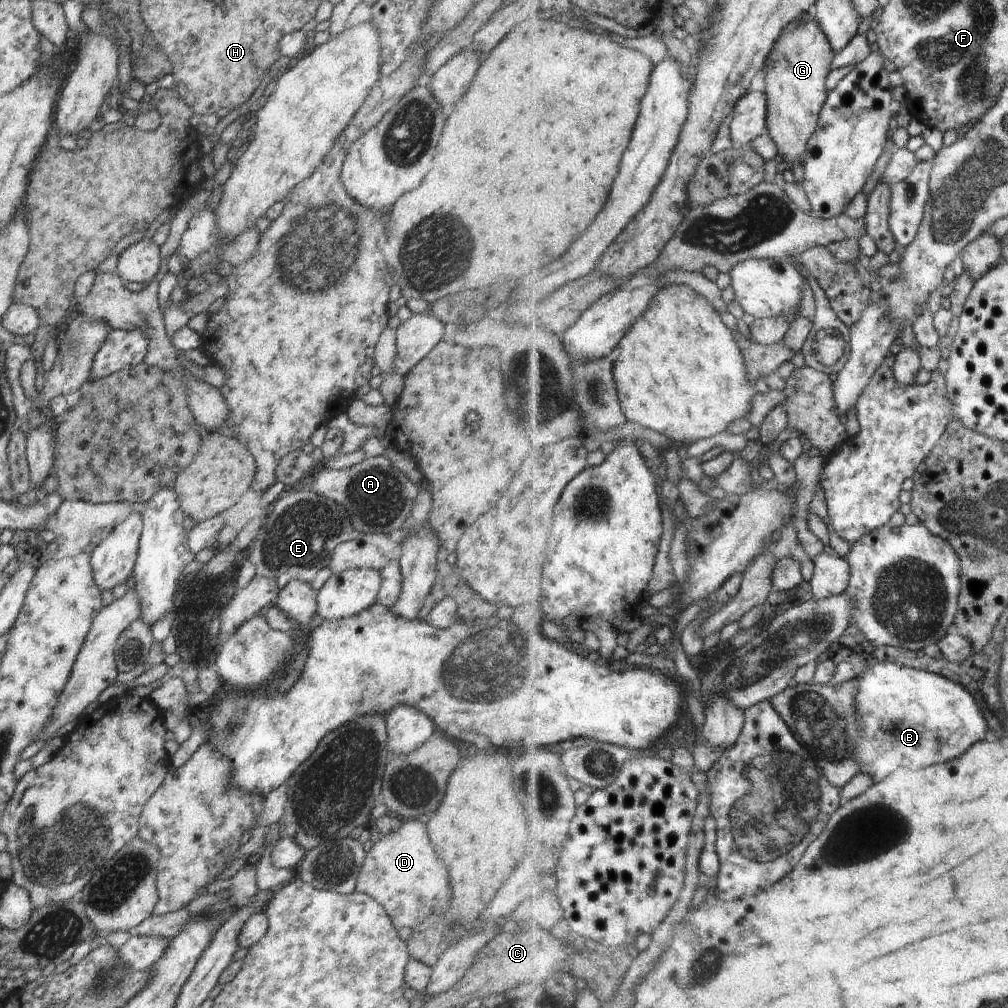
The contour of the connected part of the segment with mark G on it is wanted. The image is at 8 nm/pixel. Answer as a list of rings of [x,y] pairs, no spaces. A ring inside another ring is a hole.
[[[815,12],[804,14],[799,20],[789,25],[784,31],[777,47],[774,48],[767,66],[765,67],[765,93],[768,96],[768,132],[778,146],[778,154],[789,162],[791,168],[805,160],[808,144],[814,132],[817,131],[821,112],[829,99],[826,88],[828,76],[834,66],[837,53],[834,50],[830,36],[824,32],[822,24],[814,17]]]

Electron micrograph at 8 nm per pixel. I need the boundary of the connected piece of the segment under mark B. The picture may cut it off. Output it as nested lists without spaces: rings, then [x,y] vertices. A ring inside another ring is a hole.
[[[886,662],[886,664],[876,664],[872,666],[870,670],[866,671],[864,676],[859,676],[858,680],[858,720],[862,722],[860,724],[860,740],[858,740],[858,762],[862,766],[864,773],[870,774],[875,779],[875,782],[880,782],[884,779],[888,779],[890,775],[893,775],[900,767],[921,769],[924,767],[934,766],[934,764],[940,764],[943,762],[950,762],[950,760],[956,760],[960,756],[964,756],[966,752],[970,750],[977,742],[987,740],[988,732],[990,732],[990,724],[986,720],[986,716],[982,714],[976,698],[972,696],[972,692],[968,690],[963,684],[954,682],[948,677],[936,674],[935,672],[918,670],[910,666],[900,666],[900,664],[894,664],[893,662]]]

